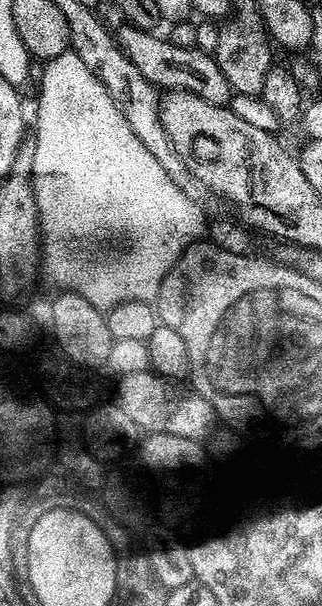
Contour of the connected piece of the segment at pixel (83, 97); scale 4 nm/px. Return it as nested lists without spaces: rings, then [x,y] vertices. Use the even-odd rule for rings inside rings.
[[[73,49],[66,50],[60,56],[49,59],[43,65],[42,75],[40,77],[42,91],[38,94],[38,131],[36,137],[38,147],[36,148],[36,164],[32,181],[34,183],[34,203],[38,209],[37,225],[40,227],[40,266],[46,269],[46,274],[54,278],[54,282],[66,292],[78,294],[88,304],[97,306],[99,310],[105,312],[110,310],[116,304],[125,302],[148,302],[153,303],[160,292],[160,284],[168,271],[178,263],[178,258],[186,251],[186,247],[194,245],[207,233],[208,218],[202,215],[202,210],[197,205],[195,199],[189,198],[186,193],[176,186],[160,168],[156,156],[140,144],[140,139],[136,132],[132,132],[128,120],[124,120],[124,112],[116,108],[112,96],[108,96],[108,88],[104,88],[101,80],[95,76],[88,64],[80,60],[80,56],[75,54]]]

